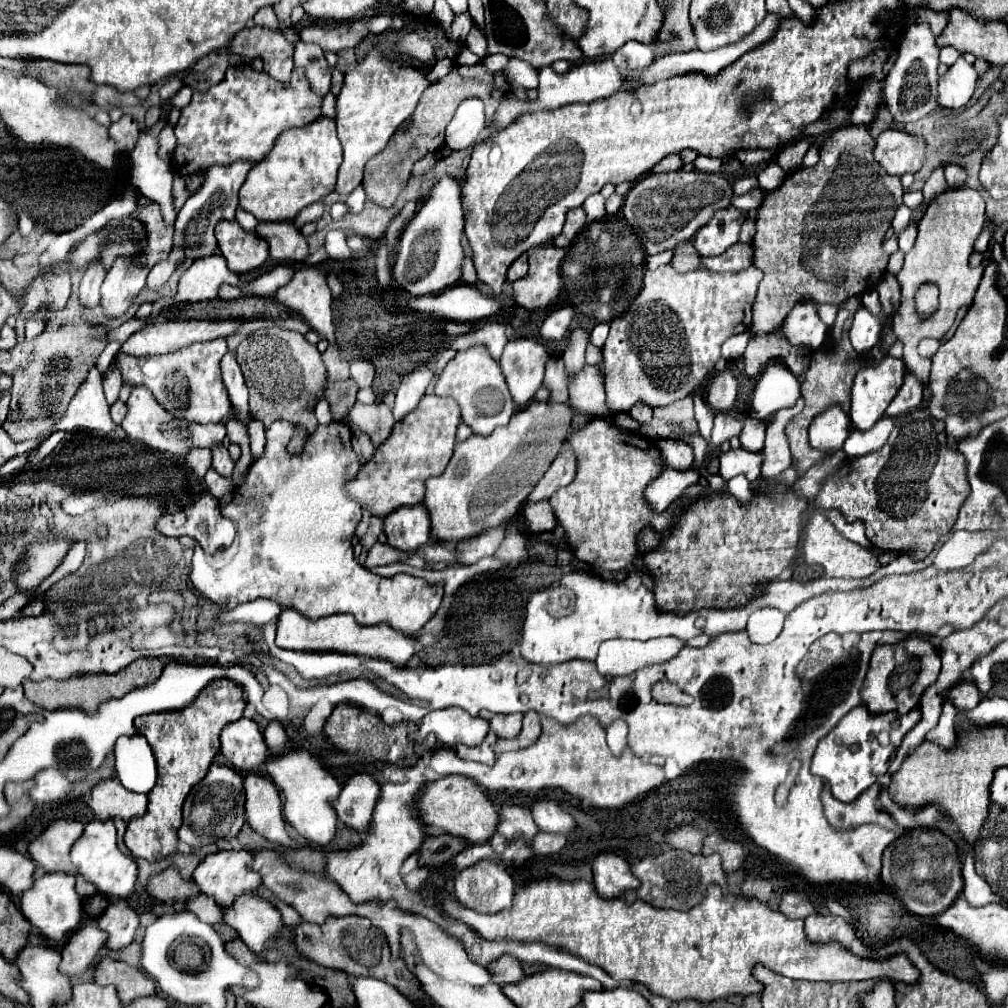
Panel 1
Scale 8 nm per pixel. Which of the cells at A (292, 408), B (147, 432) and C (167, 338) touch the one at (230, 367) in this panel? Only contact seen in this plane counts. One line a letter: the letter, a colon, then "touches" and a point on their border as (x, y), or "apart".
A: touches (245, 383)
B: apart
C: apart

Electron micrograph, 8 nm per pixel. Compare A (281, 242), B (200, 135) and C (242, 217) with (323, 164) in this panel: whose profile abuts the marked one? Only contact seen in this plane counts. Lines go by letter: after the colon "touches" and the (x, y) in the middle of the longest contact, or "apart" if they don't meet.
A: touches (276, 222)
B: touches (282, 134)
C: touches (249, 212)

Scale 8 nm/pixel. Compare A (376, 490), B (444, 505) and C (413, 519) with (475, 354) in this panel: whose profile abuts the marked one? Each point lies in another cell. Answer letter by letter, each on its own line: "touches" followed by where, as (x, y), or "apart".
A: touches (453, 398)
B: touches (496, 426)
C: apart

